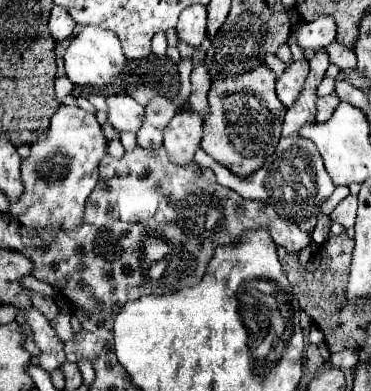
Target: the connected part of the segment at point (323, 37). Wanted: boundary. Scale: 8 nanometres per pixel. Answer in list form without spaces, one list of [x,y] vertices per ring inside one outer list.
[[[317,17],[315,21],[301,23],[293,31],[301,49],[321,49],[335,41],[335,21],[333,17]]]

